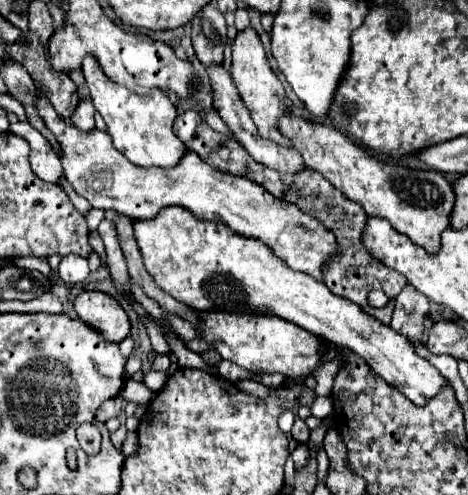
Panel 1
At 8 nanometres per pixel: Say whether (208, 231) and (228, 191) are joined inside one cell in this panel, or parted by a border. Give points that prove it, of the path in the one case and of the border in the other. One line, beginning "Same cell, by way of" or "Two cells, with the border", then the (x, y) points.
Two cells, with the border (177, 206), (186, 208), (186, 210), (189, 210), (200, 220), (220, 221), (228, 226), (234, 234), (249, 238)

